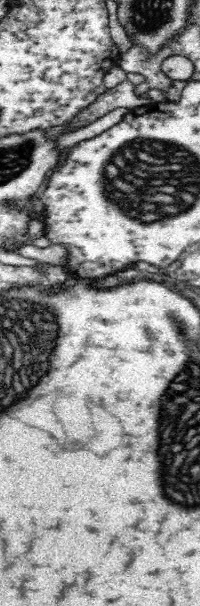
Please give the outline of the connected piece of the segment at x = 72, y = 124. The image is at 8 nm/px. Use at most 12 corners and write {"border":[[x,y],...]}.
{"border":[[129,80],[107,89],[72,117],[69,132],[119,109],[153,103],[137,97]]}

